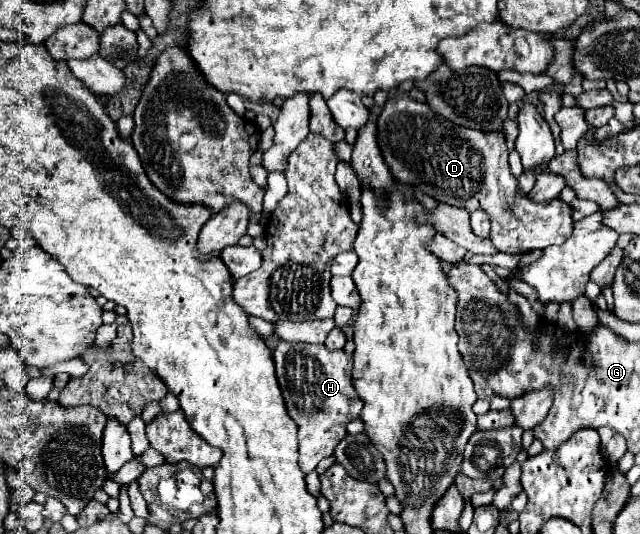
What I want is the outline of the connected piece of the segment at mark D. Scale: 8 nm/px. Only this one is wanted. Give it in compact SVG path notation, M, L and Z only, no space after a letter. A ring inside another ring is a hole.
M392 93L378 115L378 143L394 179L414 185L418 191L440 203L462 207L470 213L476 209L486 211L491 221L490 240L499 252L522 255L534 249L562 245L574 233L574 209L568 203L558 197L550 201L536 201L530 195L520 195L518 177L510 171L506 137L502 131L476 131L454 125L452 121L436 115L426 103L410 99L408 93Z

